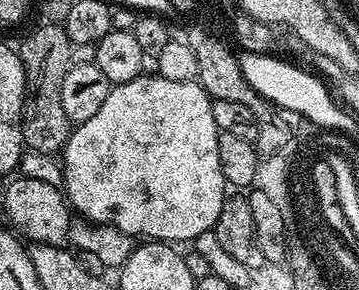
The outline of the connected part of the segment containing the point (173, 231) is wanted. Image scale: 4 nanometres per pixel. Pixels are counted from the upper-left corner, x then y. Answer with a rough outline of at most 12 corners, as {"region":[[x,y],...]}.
{"region":[[112,86],[61,152],[67,202],[147,241],[212,230],[212,98]]}

